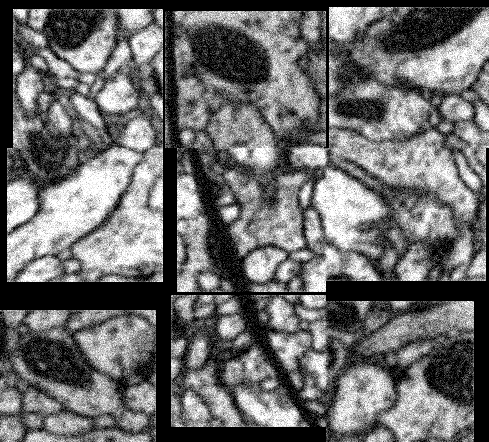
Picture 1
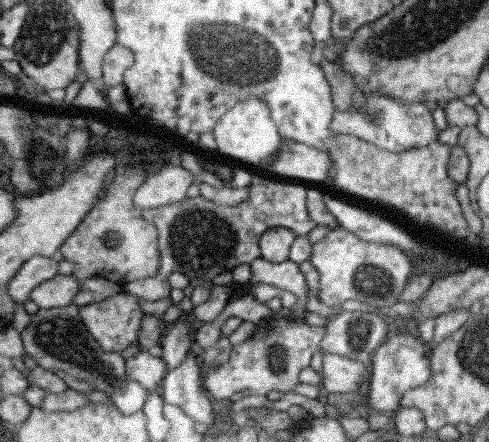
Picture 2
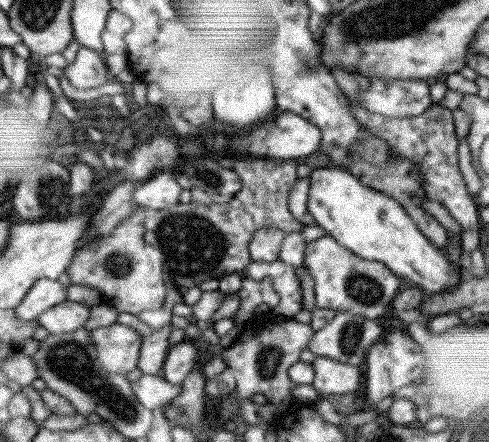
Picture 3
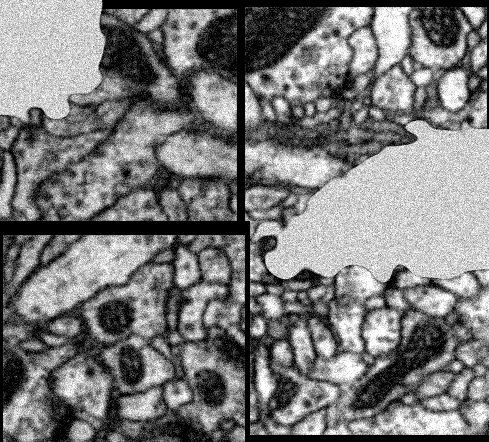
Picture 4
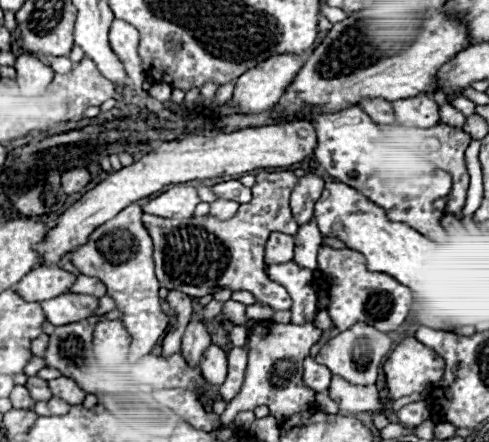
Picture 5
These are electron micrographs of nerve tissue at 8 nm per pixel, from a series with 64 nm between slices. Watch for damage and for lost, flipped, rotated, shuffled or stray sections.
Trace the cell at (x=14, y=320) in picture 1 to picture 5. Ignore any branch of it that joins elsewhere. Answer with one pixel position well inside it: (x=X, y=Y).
(x=44, y=283)

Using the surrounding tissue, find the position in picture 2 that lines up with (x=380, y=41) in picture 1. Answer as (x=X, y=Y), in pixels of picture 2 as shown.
(x=386, y=41)

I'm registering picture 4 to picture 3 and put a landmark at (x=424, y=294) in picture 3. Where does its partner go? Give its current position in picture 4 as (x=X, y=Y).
(x=59, y=320)

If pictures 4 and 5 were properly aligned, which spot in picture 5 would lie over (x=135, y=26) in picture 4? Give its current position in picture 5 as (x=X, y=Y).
(x=345, y=17)

